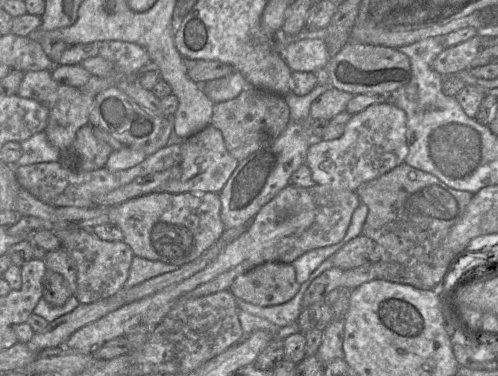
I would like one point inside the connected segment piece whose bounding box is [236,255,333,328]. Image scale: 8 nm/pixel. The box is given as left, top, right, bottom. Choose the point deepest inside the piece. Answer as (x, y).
(284, 314)

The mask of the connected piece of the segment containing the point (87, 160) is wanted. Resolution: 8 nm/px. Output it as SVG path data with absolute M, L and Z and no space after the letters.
M90 124L81 127L75 140L60 149L59 163L76 173L90 172L105 167L113 148L98 139Z

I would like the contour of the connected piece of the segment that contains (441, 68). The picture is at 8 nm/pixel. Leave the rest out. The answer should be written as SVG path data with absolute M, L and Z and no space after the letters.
M480 36L445 48L434 60L433 67L442 76L453 76L459 71L470 69L471 62L482 50Z

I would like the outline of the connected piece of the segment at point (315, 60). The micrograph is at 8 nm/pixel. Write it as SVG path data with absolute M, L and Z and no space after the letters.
M319 38L290 42L283 47L281 55L292 72L315 73L326 67L331 59L325 42Z

